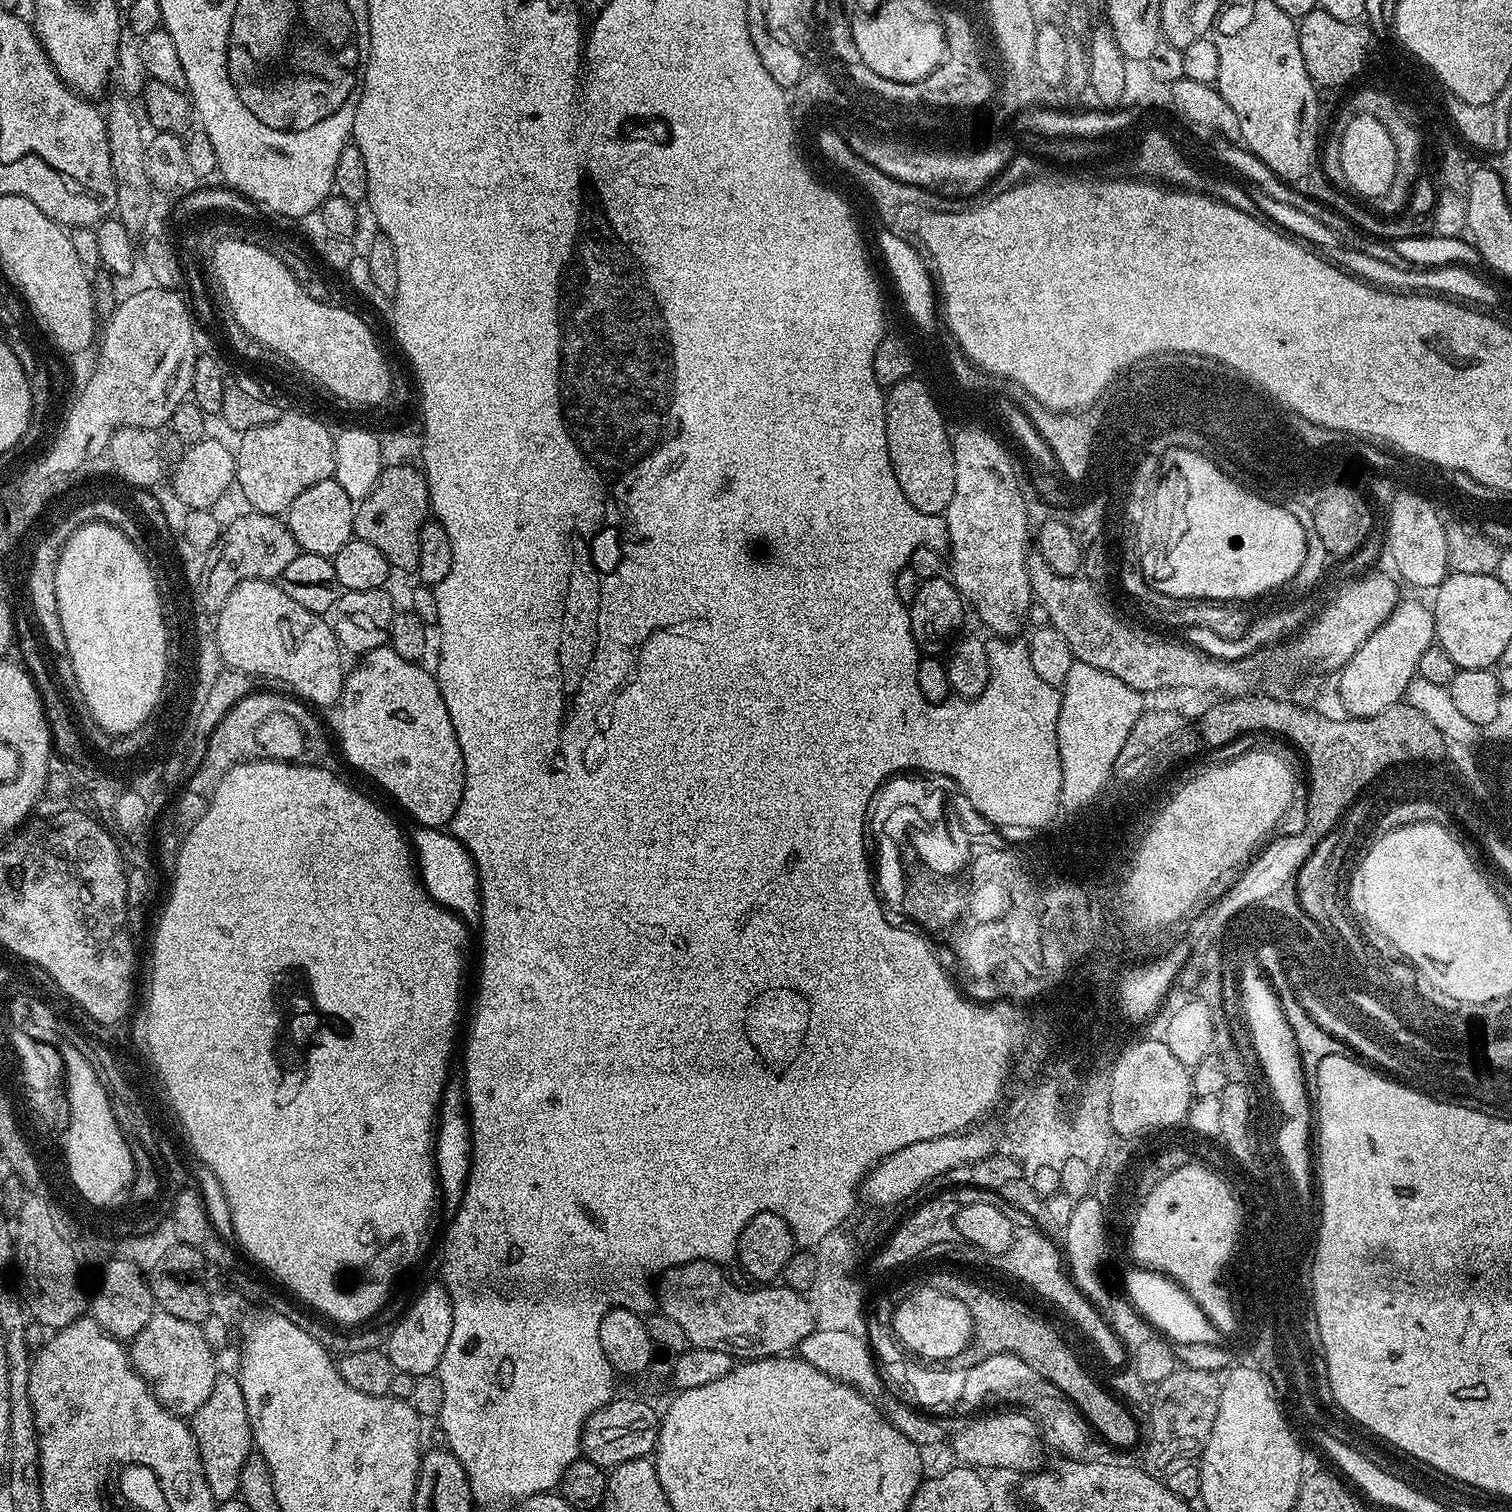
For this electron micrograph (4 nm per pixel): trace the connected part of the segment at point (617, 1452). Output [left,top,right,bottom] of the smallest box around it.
[583,1398,660,1470]

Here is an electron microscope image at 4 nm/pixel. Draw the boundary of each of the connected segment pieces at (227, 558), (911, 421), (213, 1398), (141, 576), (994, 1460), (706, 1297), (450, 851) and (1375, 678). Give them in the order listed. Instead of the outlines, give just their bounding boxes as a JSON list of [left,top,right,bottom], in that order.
[[205,511,300,608],[888,384,956,517],[190,1375,254,1502],[56,520,160,732],[950,1410,1042,1474],[659,1260,814,1360],[410,827,481,923],[1338,599,1436,716]]

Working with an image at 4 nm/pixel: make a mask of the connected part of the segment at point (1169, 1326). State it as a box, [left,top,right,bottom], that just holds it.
[1127,1272,1224,1345]

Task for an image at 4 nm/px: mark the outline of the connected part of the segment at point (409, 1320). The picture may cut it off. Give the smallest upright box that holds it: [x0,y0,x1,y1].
[386,1283,452,1378]

